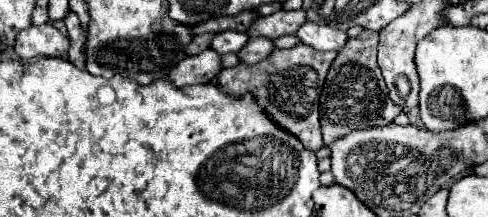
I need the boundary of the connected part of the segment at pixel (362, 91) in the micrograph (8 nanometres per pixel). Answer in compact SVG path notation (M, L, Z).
M363 30L357 38L351 38L341 52L337 52L319 96L319 116L325 144L331 144L357 128L389 124L397 114L401 114L401 108L387 96L387 86L377 66L377 44L379 32Z

